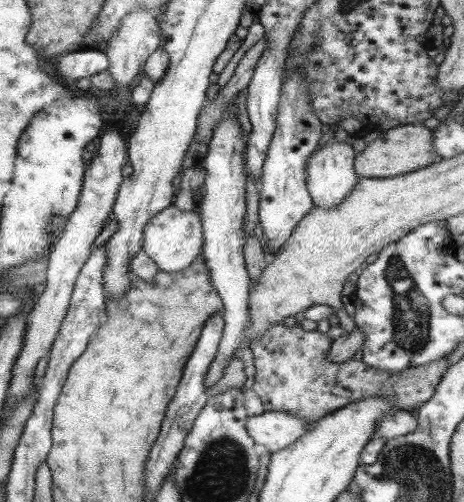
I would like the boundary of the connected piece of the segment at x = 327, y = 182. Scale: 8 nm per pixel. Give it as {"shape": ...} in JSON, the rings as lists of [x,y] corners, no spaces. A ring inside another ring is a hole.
{"shape":[[[331,139],[323,147],[317,147],[317,150],[312,152],[308,160],[306,184],[308,185],[308,192],[312,196],[314,207],[330,210],[343,204],[360,180],[355,168],[355,150],[349,146],[349,140]]]}

